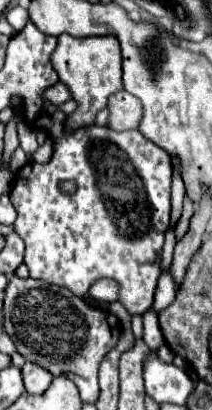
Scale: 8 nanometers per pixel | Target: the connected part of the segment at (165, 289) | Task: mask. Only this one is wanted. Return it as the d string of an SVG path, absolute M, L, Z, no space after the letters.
M166 272L160 276L158 280L158 286L156 286L156 294L154 294L154 304L152 304L152 310L158 314L160 310L168 308L174 298L176 298L176 288L174 288L174 282L172 282L172 276Z

